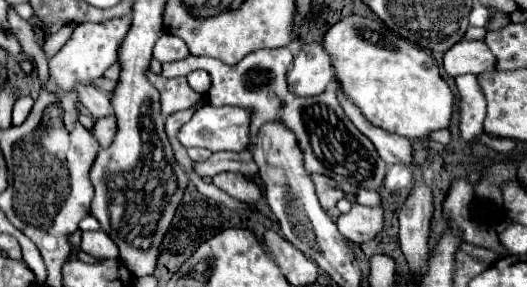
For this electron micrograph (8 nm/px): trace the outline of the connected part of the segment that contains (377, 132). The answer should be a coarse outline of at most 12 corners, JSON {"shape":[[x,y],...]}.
{"shape":[[336,82],[338,100],[352,124],[372,140],[386,164],[410,162],[406,138],[390,134],[352,104]]}

